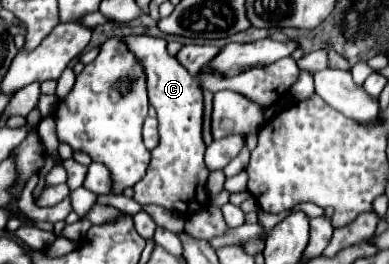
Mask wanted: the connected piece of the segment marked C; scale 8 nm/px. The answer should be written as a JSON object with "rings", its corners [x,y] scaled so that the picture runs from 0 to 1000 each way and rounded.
{"rings":[[[332,133],[316,163],[347,201],[368,277],[378,292],[383,390],[404,420],[409,451],[409,549],[388,572],[388,617],[373,670],[342,708],[342,754],[362,777],[393,769],[455,799],[465,814],[496,814],[532,769],[532,670],[537,648],[522,617],[527,542],[517,519],[522,466],[522,360],[506,292],[486,284],[481,261],[429,201],[429,155],[383,133]]]}

